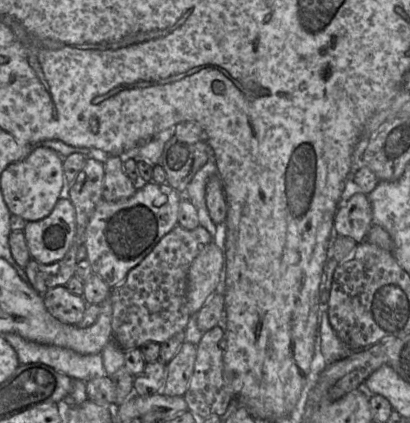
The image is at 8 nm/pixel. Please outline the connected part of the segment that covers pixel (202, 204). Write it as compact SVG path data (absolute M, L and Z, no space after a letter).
M210 157L207 163L195 174L188 184L183 197L187 197L198 211L199 223L206 228L213 237L217 235L219 226L216 225L206 206L206 184L209 178L217 174L217 166L214 157Z

